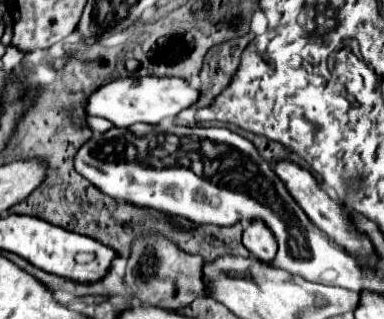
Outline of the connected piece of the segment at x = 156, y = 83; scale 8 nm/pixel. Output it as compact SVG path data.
M120 77L96 89L86 99L86 115L104 117L114 127L130 127L134 123L158 125L164 117L176 117L182 109L198 99L198 91L186 81L174 77Z

